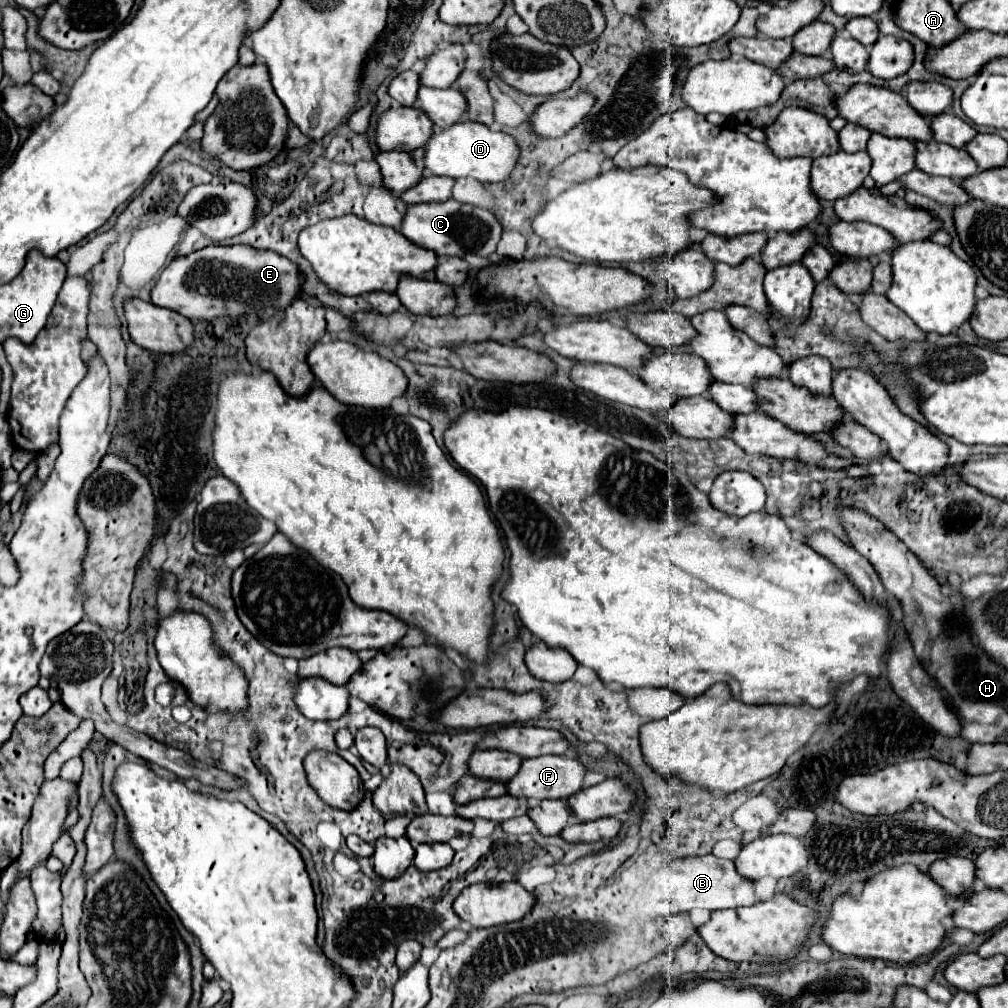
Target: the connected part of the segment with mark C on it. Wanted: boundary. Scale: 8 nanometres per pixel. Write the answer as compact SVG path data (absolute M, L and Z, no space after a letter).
M447 200L439 204L415 204L407 206L407 216L403 220L401 230L411 242L437 252L437 256L459 256L477 254L477 256L491 256L497 248L501 238L501 224L497 218L483 208L461 204L457 200Z

